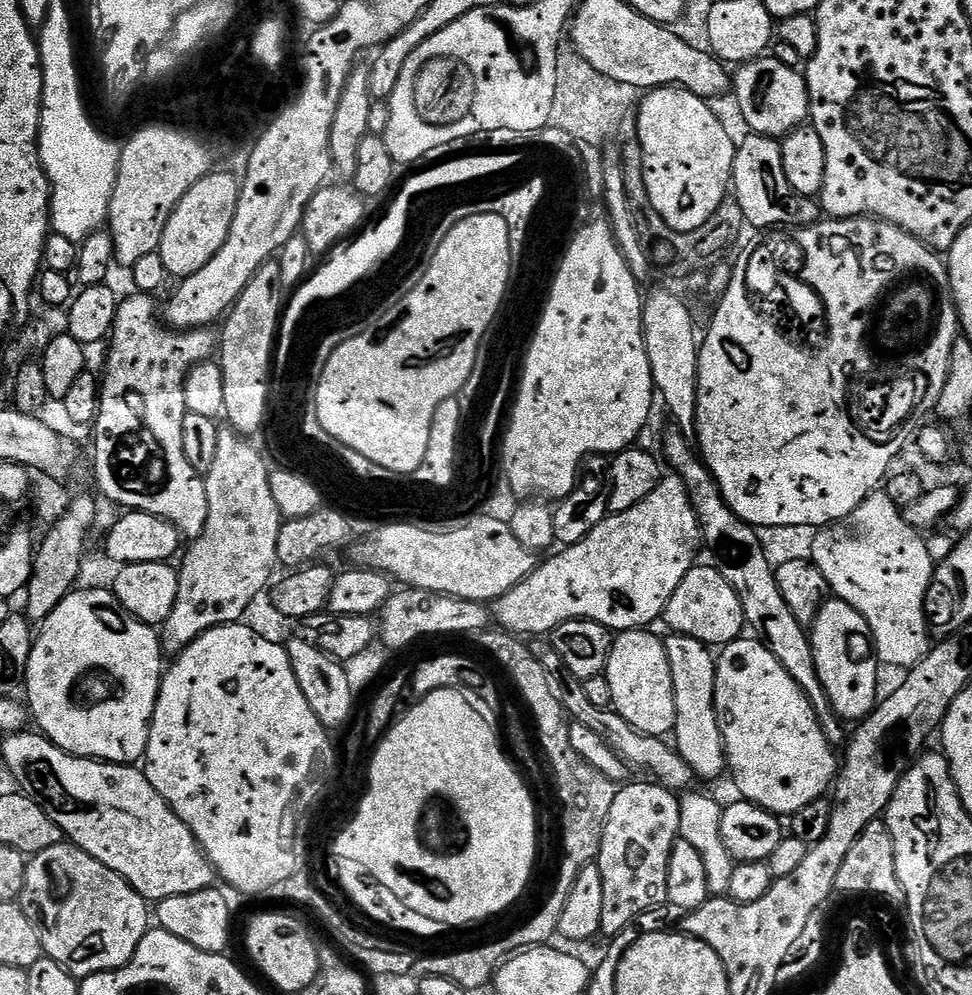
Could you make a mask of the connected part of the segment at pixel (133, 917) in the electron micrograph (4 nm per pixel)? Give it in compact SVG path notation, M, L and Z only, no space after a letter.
M71 842L50 846L50 850L42 850L28 860L26 882L18 903L26 918L34 922L45 957L58 962L77 978L125 968L150 927L149 901L139 896L117 872L102 866L98 858L90 858L90 854Z

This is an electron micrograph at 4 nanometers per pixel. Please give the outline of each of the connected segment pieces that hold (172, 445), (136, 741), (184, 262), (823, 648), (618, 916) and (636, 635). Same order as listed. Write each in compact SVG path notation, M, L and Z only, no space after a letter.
M131 294L123 297L118 306L118 314L114 318L112 335L106 341L108 347L108 361L104 364L104 376L102 372L102 383L100 385L100 411L96 413L94 429L96 428L96 484L100 487L99 495L105 496L108 500L113 500L116 504L121 504L122 509L133 512L145 512L156 515L160 519L168 520L180 532L181 537L195 538L202 534L206 526L206 514L208 513L208 499L206 498L206 486L204 476L197 474L194 466L190 466L190 461L182 450L182 418L186 418L188 407L186 406L186 378L195 364L200 364L203 360L209 359L217 351L218 340L215 335L211 336L208 328L190 328L187 330L177 330L167 323L162 322L158 315L158 304L151 295Z
M80 589L68 593L62 602L39 625L32 642L32 653L28 659L28 679L26 681L27 707L30 716L36 719L35 727L43 735L47 736L53 744L57 744L62 750L72 753L74 756L86 756L90 760L102 760L110 764L135 765L143 761L144 752L148 749L148 735L152 725L152 715L156 709L156 699L160 693L160 682L166 671L166 656L162 651L162 640L157 629L151 624L143 624L138 618L134 618L120 605L115 592L108 589Z
M212 172L202 177L180 199L178 206L170 214L170 222L166 222L159 250L162 262L166 262L169 277L183 278L202 270L202 266L210 263L214 254L222 250L234 222L240 185L238 180L230 181L224 174L217 176Z
M830 598L822 606L816 621L810 625L810 639L814 650L814 662L818 666L818 678L822 678L822 686L830 698L830 706L835 710L836 715L844 722L849 722L848 720L859 722L865 719L878 703L876 683L880 680L879 674L876 673L876 668L878 669L876 650L872 647L870 626L866 626L866 618L862 618L862 614L854 610L854 606Z
M658 782L632 783L617 787L614 803L610 806L610 814L606 814L602 846L594 861L602 874L600 936L604 938L622 934L622 930L633 927L642 914L657 911L661 907L659 904L668 904L666 874L670 870L670 850L674 850L680 834L680 796L662 787Z
M633 630L619 633L612 641L606 675L610 682L612 707L618 714L622 714L622 718L626 718L626 722L630 722L630 726L634 726L637 732L647 736L664 738L675 729L674 686L670 674L670 662L666 658L664 640L661 637L656 637L652 630Z

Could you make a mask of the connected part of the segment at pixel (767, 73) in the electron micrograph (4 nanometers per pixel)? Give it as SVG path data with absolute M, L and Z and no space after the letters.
M775 58L751 60L734 72L734 97L742 106L743 117L757 136L783 138L809 119L808 81L803 71L786 66Z

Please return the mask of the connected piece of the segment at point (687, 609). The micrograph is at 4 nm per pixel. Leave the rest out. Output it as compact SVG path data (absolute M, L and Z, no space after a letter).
M693 566L682 578L678 590L670 598L662 620L672 627L671 631L678 636L698 638L698 642L709 646L723 646L741 639L745 631L742 602L738 602L738 594L734 594L734 586L722 578L715 566L700 568Z

